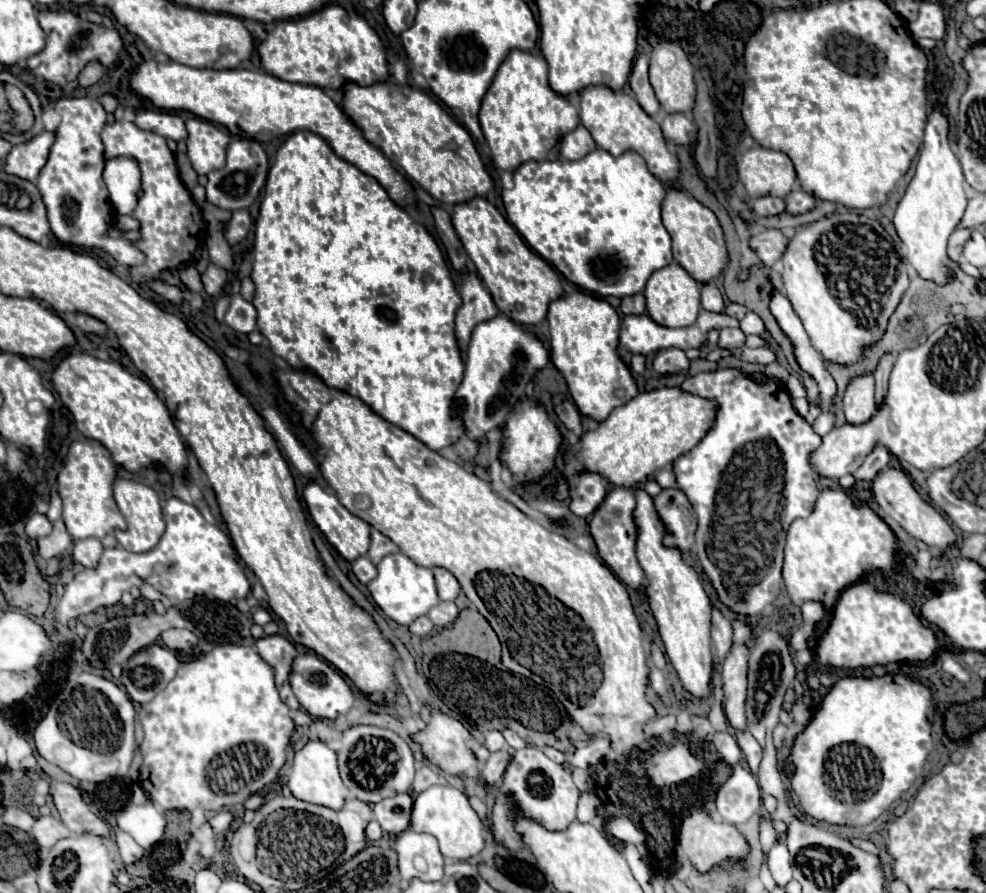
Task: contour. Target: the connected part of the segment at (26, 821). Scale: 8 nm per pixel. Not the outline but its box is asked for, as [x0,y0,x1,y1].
[4,808,34,832]

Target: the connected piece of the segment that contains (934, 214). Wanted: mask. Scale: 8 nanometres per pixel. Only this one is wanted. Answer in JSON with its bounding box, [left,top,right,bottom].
[894,108,966,286]

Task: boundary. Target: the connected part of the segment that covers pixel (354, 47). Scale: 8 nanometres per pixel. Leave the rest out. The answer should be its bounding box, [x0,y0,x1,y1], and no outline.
[258,6,390,92]

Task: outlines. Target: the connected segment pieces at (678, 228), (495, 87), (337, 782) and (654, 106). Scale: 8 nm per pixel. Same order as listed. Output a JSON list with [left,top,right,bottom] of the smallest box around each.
[[662,188,728,284],[480,50,580,172],[288,740,348,810],[630,54,660,116]]

